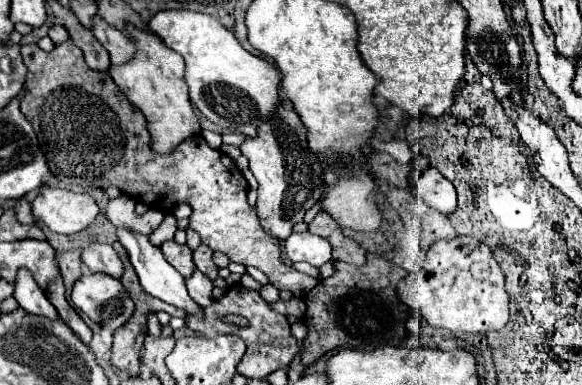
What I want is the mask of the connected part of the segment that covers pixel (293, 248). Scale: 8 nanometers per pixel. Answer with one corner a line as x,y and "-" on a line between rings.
309,231
293,233
291,237
287,237
285,253
293,263
305,261
317,269
331,261
331,245
323,237
311,235

